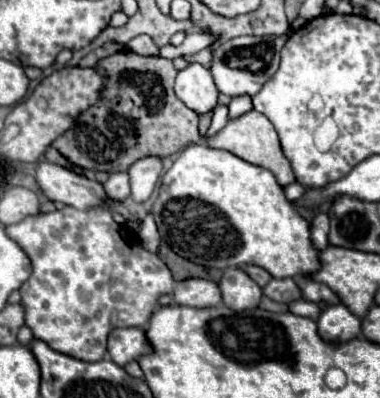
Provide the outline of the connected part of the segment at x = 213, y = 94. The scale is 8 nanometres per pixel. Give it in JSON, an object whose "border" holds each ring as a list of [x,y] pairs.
{"border":[[[191,63],[187,69],[179,71],[175,93],[189,109],[197,111],[197,115],[205,115],[219,105],[219,91],[211,71],[199,63]]]}

